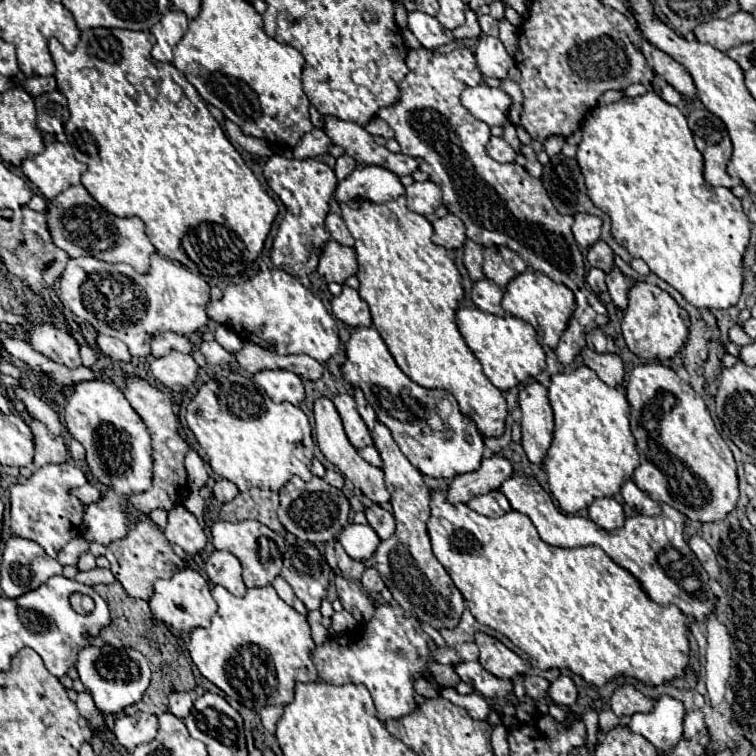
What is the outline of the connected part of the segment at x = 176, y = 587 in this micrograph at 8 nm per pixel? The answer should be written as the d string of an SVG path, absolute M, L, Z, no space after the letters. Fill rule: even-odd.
M183 568L175 572L169 580L155 582L155 594L149 600L151 612L157 620L165 622L169 628L191 632L193 628L207 628L213 612L217 612L217 604L209 592L209 582L205 576L193 568Z

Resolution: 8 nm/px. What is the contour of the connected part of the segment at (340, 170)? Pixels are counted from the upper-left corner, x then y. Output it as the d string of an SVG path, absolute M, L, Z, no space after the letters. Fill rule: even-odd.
M343 154L343 156L339 156L337 158L337 164L335 164L335 176L339 178L339 180L343 180L345 176L349 176L353 170L355 170L355 160L351 158L351 156L347 156L347 154Z

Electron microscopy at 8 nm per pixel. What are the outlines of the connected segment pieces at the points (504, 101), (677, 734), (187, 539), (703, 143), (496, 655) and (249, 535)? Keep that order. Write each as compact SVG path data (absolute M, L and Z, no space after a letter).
M479 84L475 88L465 88L461 92L461 104L485 124L503 126L505 110L509 108L511 98L501 88Z
M659 696L649 714L633 714L629 728L649 742L653 742L663 752L671 752L673 746L683 736L683 702L673 696Z
M177 504L169 510L169 522L165 526L165 536L171 544L181 546L187 554L201 552L207 544L203 526L183 504Z
M695 108L687 116L689 128L695 136L695 146L705 158L703 176L711 186L735 188L741 184L739 178L727 174L725 166L731 158L731 140L725 124L711 114L707 108Z
M483 632L475 634L475 644L479 646L479 664L497 678L517 680L521 674L529 670L529 664L521 660L513 650L501 644L497 638L487 636Z
M219 520L211 526L213 546L217 550L225 550L233 554L241 566L243 566L243 582L251 586L269 586L275 576L279 576L283 566L283 552L285 552L285 540L255 520L243 520L243 522L225 522Z

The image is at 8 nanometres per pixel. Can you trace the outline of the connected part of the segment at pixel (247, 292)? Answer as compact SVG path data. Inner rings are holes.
M277 268L259 272L243 284L229 284L219 300L207 304L205 312L215 324L227 326L243 342L253 342L275 354L307 354L325 364L339 350L335 320L321 298L297 278Z

